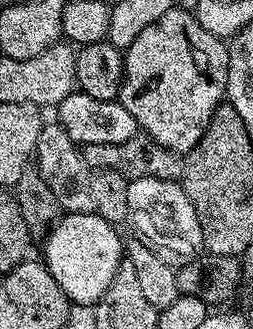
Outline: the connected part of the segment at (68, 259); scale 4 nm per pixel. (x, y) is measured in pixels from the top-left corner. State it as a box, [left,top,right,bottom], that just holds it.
[42,213,126,307]

